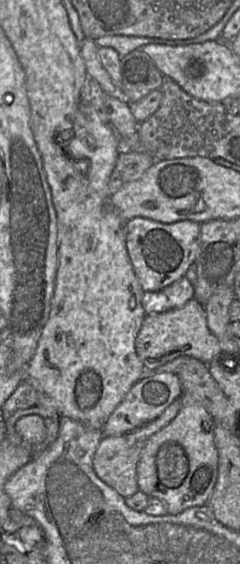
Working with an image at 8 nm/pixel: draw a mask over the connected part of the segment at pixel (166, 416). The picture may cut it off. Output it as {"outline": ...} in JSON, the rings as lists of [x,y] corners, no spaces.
{"outline":[[[179,398],[173,401],[156,419],[122,435],[103,436],[93,455],[93,469],[96,475],[124,499],[137,493],[139,491],[137,463],[145,443],[150,436],[167,426],[177,416],[180,408],[181,400]]]}

